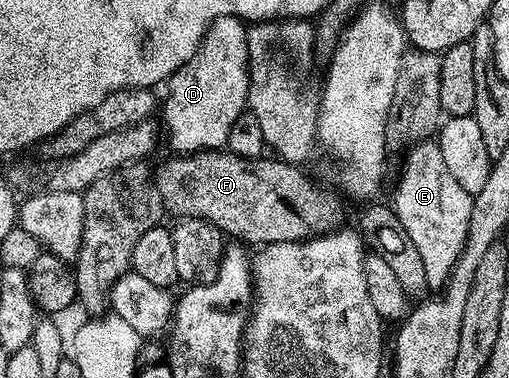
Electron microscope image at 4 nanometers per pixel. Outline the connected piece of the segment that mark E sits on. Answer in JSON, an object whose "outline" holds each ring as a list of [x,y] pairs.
{"outline":[[[439,141],[417,142],[404,156],[404,167],[396,182],[396,195],[390,202],[402,228],[406,228],[406,236],[410,236],[418,247],[422,264],[426,264],[429,287],[443,288],[453,277],[468,239],[473,195],[468,194],[466,188],[454,180],[454,172],[446,168]]]}

